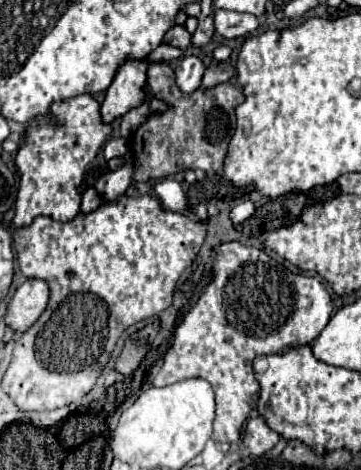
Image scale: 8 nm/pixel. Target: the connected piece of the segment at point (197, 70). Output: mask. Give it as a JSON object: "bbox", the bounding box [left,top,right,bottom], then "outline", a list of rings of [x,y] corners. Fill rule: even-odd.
{"bbox":[175,56,205,92],"outline":[[[183,56],[177,60],[175,76],[183,92],[195,92],[201,86],[205,64],[197,56]]]}

